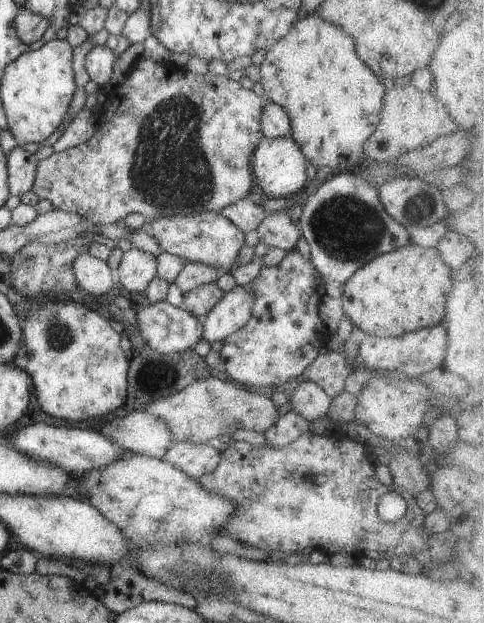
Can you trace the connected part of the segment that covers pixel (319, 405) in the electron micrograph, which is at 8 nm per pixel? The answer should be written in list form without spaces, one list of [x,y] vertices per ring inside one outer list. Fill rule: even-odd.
[[[310,380],[299,383],[288,400],[291,411],[295,411],[309,422],[326,416],[332,405],[331,397],[317,383]]]

